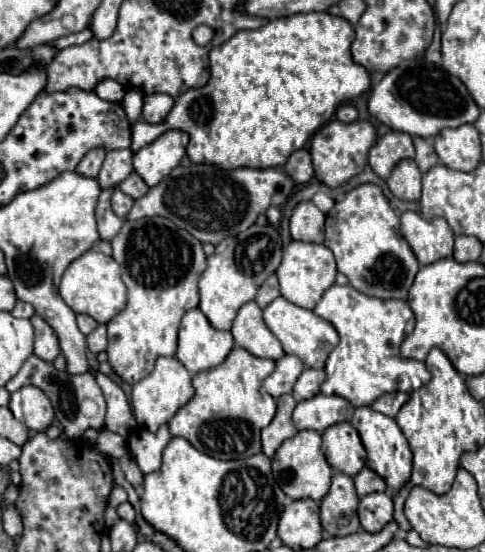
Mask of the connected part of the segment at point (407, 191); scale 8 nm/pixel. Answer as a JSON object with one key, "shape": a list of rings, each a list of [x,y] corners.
{"shape":[[[404,159],[392,169],[392,175],[388,177],[386,183],[398,199],[418,201],[420,199],[420,181],[422,181],[422,173],[420,173],[418,165],[412,159]]]}

